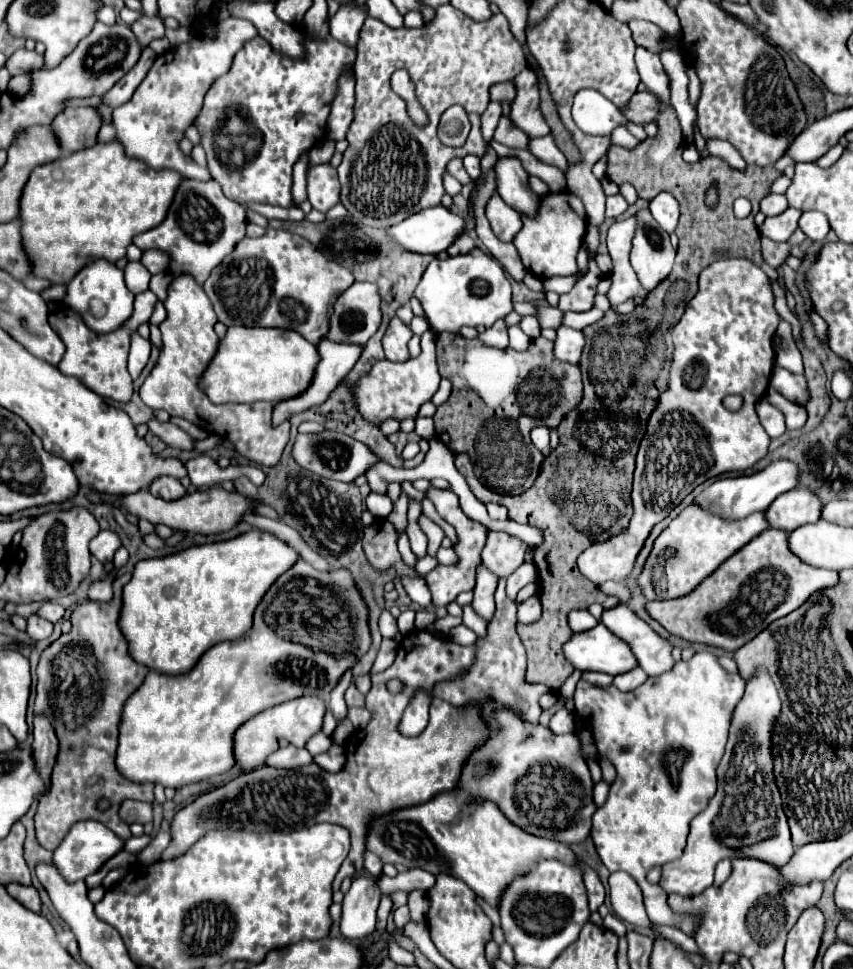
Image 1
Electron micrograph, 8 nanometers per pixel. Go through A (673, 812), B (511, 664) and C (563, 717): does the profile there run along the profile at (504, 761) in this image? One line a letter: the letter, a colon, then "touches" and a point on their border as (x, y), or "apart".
A: touches (581, 744)
B: touches (512, 710)
C: touches (558, 734)

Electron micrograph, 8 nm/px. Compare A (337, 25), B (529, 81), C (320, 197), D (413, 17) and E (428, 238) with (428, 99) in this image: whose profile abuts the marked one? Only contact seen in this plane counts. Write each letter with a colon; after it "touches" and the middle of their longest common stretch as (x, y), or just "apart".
A: touches (359, 32)
B: touches (520, 71)
C: touches (339, 184)
D: touches (415, 27)
E: touches (412, 214)

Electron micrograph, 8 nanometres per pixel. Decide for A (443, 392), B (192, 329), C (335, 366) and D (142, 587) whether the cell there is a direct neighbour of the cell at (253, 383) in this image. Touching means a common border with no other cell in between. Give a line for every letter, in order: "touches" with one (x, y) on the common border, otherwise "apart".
A: apart
B: touches (225, 402)
C: touches (309, 384)
D: apart

